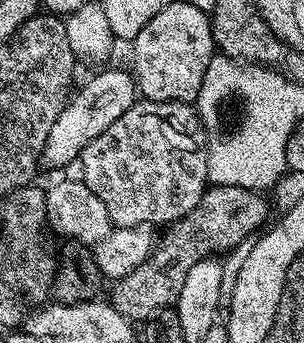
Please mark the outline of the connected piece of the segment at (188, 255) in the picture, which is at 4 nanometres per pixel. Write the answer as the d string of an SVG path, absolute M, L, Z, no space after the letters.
M211 185L197 207L193 207L189 215L174 222L164 232L168 233L164 235L163 242L160 245L158 242L152 248L145 263L141 263L137 271L129 271L129 275L110 286L111 304L133 323L146 322L155 317L157 311L170 310L181 295L181 287L185 287L185 277L195 263L212 255L223 255L219 253L226 249L237 248L246 237L254 238L268 224L267 201L263 197L266 196L254 189Z

